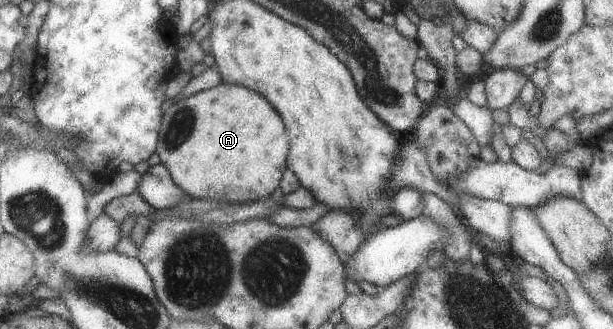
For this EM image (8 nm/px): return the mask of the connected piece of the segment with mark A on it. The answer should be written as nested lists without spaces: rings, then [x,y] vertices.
[[[218,83],[214,87],[175,99],[161,113],[155,151],[170,179],[190,198],[214,202],[254,202],[276,191],[285,170],[288,138],[280,116],[255,91],[236,84]]]

